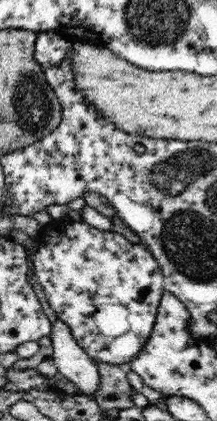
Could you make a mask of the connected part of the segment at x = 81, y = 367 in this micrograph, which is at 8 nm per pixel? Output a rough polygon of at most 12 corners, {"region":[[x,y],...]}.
{"region":[[58,317],[51,324],[51,358],[59,376],[94,399],[100,375]]}

